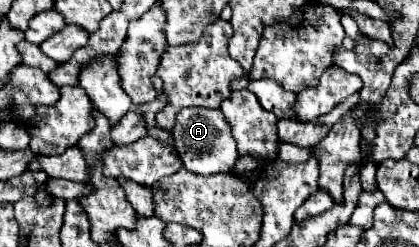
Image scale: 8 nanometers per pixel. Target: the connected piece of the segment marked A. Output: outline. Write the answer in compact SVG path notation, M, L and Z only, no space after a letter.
M203 107L181 109L175 117L171 137L177 153L185 163L185 169L197 175L213 175L213 171L229 171L229 167L233 167L233 163L239 157L237 143L229 131L229 123L221 113L221 109L203 109Z

